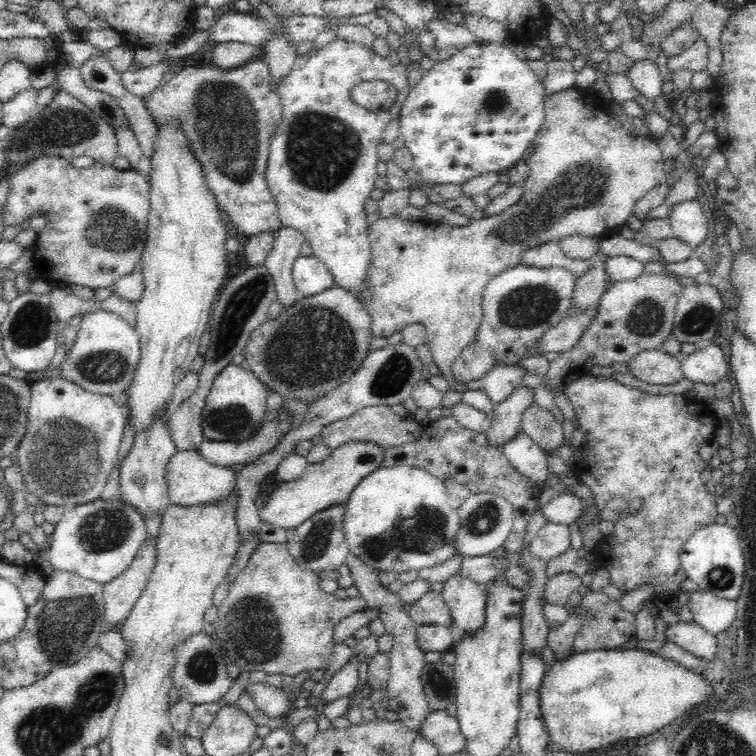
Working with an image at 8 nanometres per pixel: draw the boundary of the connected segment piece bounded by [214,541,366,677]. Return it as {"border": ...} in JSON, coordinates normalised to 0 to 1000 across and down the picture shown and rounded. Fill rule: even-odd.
{"border":[[[344,717],[328,747],[306,770],[294,799],[287,802],[288,817],[283,824],[283,839],[299,870],[320,888],[345,886],[354,892],[388,896],[402,886],[431,885],[444,853],[439,848],[444,825],[484,802],[478,788],[450,794],[443,786],[429,783],[423,778],[423,769],[418,758],[402,754],[392,745],[381,729],[380,718]]]}

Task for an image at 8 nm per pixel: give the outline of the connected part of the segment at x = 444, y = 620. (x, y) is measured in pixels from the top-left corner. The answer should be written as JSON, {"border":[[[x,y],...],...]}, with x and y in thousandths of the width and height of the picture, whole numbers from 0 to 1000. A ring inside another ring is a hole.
{"border":[[[570,779],[562,783],[556,794],[550,794],[542,800],[538,811],[552,828],[558,828],[558,825],[581,825],[590,831],[598,828],[595,803],[581,782]]]}

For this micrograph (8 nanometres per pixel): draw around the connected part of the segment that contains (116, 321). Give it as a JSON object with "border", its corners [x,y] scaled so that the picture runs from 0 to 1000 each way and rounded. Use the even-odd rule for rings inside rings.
{"border":[[[132,409],[110,418],[101,452],[87,464],[87,474],[79,481],[78,497],[116,519],[153,525],[175,508],[183,474],[185,446],[180,435],[152,413]]]}

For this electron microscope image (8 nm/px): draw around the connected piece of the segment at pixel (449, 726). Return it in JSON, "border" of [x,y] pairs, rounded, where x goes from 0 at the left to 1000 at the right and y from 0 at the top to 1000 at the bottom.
{"border":[[[569,939],[569,944],[563,947],[563,952],[556,960],[552,974],[574,983],[579,991],[579,999],[603,997],[616,989],[616,975],[614,975],[614,970],[607,968],[606,951],[603,947],[593,946],[589,939]]]}

